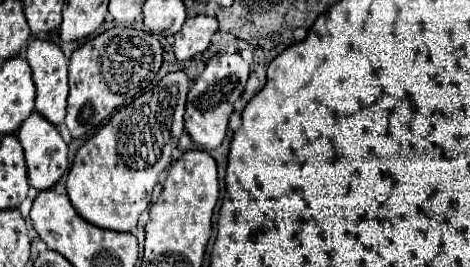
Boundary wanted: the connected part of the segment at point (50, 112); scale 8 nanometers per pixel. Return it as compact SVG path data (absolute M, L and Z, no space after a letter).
M33 40L33 42L29 42L29 48L27 48L27 62L33 70L33 82L35 82L35 88L37 88L35 110L45 120L59 126L65 118L65 106L67 106L69 94L68 60L63 56L63 52L57 44L53 44L49 40Z

